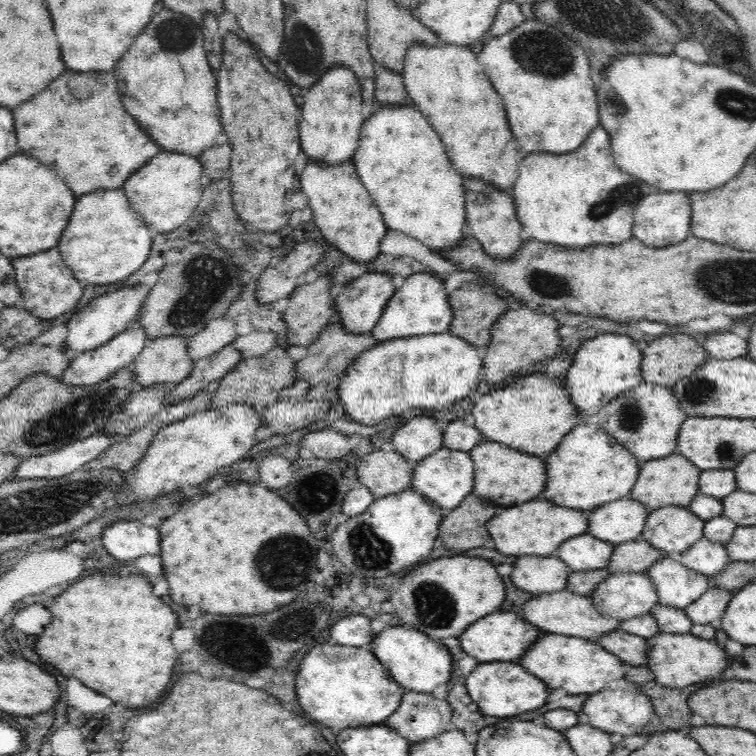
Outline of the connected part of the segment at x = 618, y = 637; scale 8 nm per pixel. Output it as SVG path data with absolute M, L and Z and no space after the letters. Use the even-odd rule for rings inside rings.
M614 629L594 641L632 667L648 664L649 647L646 638L624 632L622 629Z

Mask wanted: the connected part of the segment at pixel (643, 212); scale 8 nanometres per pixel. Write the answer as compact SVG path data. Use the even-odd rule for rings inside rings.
M682 191L654 192L635 207L632 236L649 247L664 248L682 242L691 232L691 200Z

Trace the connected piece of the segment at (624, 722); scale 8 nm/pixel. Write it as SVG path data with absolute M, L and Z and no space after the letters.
M621 689L599 690L590 695L581 710L582 719L592 726L608 734L620 734L622 737L644 734L647 724L654 715L652 699L640 689L636 692Z

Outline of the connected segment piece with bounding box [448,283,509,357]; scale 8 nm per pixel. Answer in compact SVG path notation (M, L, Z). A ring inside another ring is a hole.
M465 283L458 290L448 294L448 303L450 303L453 313L452 325L448 328L448 331L474 345L480 356L483 357L485 351L488 350L492 326L509 309L506 299L478 283Z

